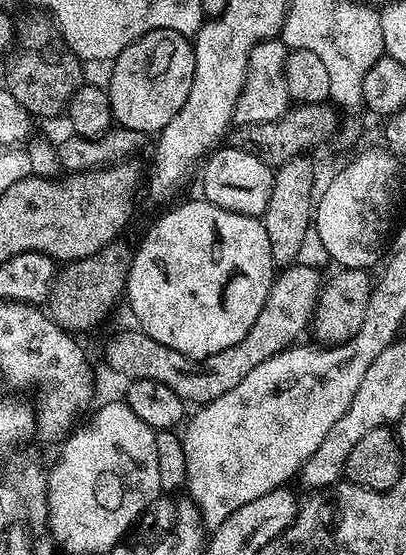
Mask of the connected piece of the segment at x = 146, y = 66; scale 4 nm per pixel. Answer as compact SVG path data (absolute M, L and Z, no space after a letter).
M157 29L133 41L110 64L111 84L106 84L105 90L111 99L111 113L114 122L121 127L144 133L162 131L173 117L185 105L185 97L189 97L189 89L193 89L193 73L195 72L195 49L188 36L177 33L173 29Z

